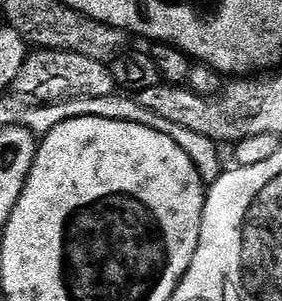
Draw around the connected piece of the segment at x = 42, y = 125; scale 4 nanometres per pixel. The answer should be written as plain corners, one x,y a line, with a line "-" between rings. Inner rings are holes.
121,93
99,97
80,97
69,101
52,102
44,106
31,105
26,109
28,110
21,117
21,123
39,137
46,136
46,133
51,131
53,127
59,126
61,123
73,118
95,117
117,119
121,122
140,123
142,126
149,127
151,130
160,131
162,134
169,135
189,155
190,161
197,167
198,174
201,175
204,184
210,185
215,182
223,172
221,157
218,151
220,148
216,142
209,140
207,136
199,135
195,131
188,131
183,127
178,127
176,124
166,122
165,119
158,118
154,113
147,112
147,110
141,107
136,98

